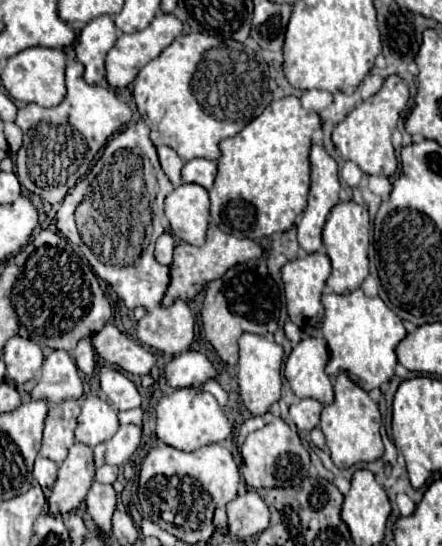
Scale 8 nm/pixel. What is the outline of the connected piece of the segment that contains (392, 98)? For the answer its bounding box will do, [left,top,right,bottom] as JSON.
[333,76,409,176]

